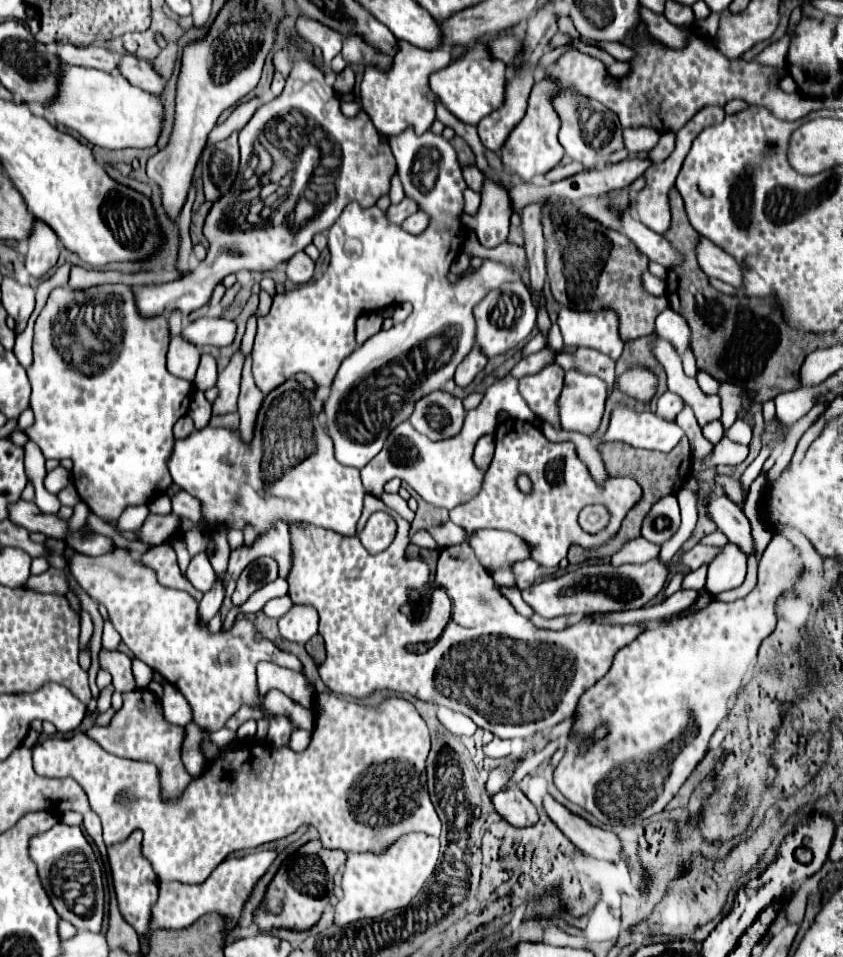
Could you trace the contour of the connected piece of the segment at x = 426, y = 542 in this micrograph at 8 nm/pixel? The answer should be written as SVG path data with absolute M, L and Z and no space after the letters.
M426 530L418 531L411 537L410 542L421 548L440 550L440 547L438 547L437 543L434 541L434 539L432 539Z

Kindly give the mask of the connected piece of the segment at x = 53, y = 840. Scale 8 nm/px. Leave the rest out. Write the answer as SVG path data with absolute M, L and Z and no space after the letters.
M56 823L50 831L32 837L30 857L38 865L48 897L60 915L60 919L70 921L78 931L102 931L104 919L104 887L102 887L102 867L94 855L94 849L86 841L80 827L70 827Z

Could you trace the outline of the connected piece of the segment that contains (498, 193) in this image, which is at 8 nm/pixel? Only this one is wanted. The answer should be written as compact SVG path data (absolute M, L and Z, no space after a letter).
M486 179L482 189L482 205L476 215L461 214L462 223L476 233L484 247L498 247L506 243L510 227L510 199L508 189Z

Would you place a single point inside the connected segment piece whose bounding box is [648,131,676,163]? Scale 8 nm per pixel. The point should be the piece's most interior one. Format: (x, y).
(667, 142)

